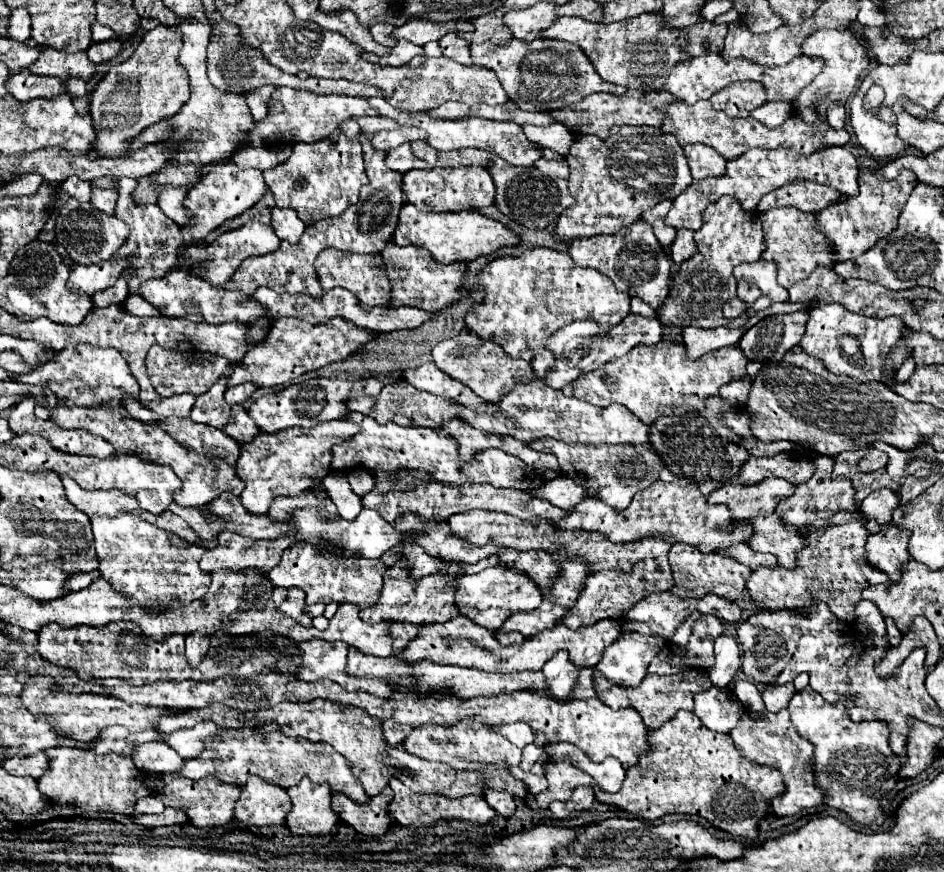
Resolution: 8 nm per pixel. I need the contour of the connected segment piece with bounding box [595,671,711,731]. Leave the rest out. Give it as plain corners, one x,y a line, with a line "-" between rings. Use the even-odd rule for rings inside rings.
595,671
595,687
597,687
599,699
607,707
611,707
611,709
623,709
623,707
637,709
641,713
647,729
655,731
655,729
663,727
663,723
673,719
677,711
681,711
681,709
693,711
693,695
699,691
711,689
711,683
709,683
709,677
705,671
681,671
681,673
669,675
669,677
647,675
639,687
621,687
621,685
609,683
609,679
605,679
599,671

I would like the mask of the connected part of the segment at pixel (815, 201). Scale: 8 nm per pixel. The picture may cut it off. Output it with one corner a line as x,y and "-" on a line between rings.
797,181
763,197
757,205
757,211
763,213
765,209
773,207
797,207
805,213
819,213
821,209
825,209
831,203
837,203
839,199
841,195
837,195
837,191
829,187
823,187
819,183

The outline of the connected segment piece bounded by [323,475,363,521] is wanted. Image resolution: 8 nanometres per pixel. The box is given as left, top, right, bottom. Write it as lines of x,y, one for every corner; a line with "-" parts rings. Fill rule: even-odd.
327,475
325,481
323,481
323,487
325,487
329,499
337,505
339,515
341,515
345,521
353,521
353,519
359,515
359,511
363,509
361,497
357,497
357,495
351,491
351,487
349,487
349,483
347,483
345,477

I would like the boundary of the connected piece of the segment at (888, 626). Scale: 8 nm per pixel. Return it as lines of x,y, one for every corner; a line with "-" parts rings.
885,619
885,631
887,631
887,641
889,641
890,646
897,646
901,642
903,634
893,623
893,619

